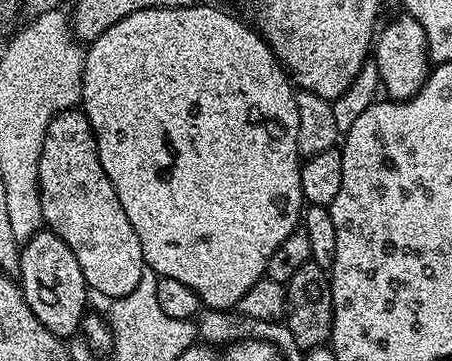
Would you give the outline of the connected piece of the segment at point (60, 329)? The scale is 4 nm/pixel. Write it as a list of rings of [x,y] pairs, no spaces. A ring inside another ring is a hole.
[[[42,229],[21,246],[18,282],[26,305],[30,305],[30,313],[34,313],[34,317],[38,317],[38,321],[42,321],[50,333],[68,341],[75,331],[77,334],[81,330],[89,310],[90,288],[86,277],[82,277],[82,265],[78,265],[78,257],[70,253],[70,245],[66,245],[62,237]]]

